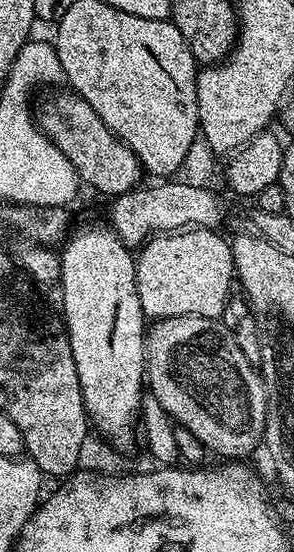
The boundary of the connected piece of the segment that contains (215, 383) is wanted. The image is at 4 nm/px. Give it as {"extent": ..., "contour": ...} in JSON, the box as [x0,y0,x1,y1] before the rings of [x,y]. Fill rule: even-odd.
{"extent":[145,315,267,461],"contour":[[[184,315],[183,317],[171,317],[170,319],[158,319],[148,328],[145,337],[145,366],[147,368],[147,387],[151,390],[152,398],[159,401],[159,405],[169,415],[177,427],[185,427],[191,431],[204,445],[206,452],[222,455],[220,458],[225,461],[245,461],[250,457],[256,447],[260,448],[263,443],[265,433],[265,418],[267,417],[267,393],[265,383],[261,379],[261,372],[247,357],[243,357],[243,349],[235,345],[235,341],[229,336],[229,330],[222,327],[216,319],[204,319],[194,315]]]}

